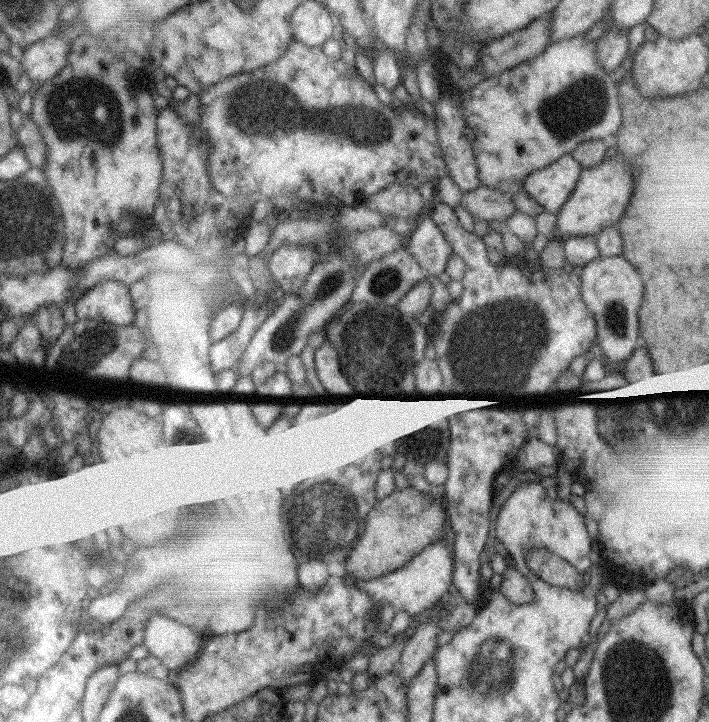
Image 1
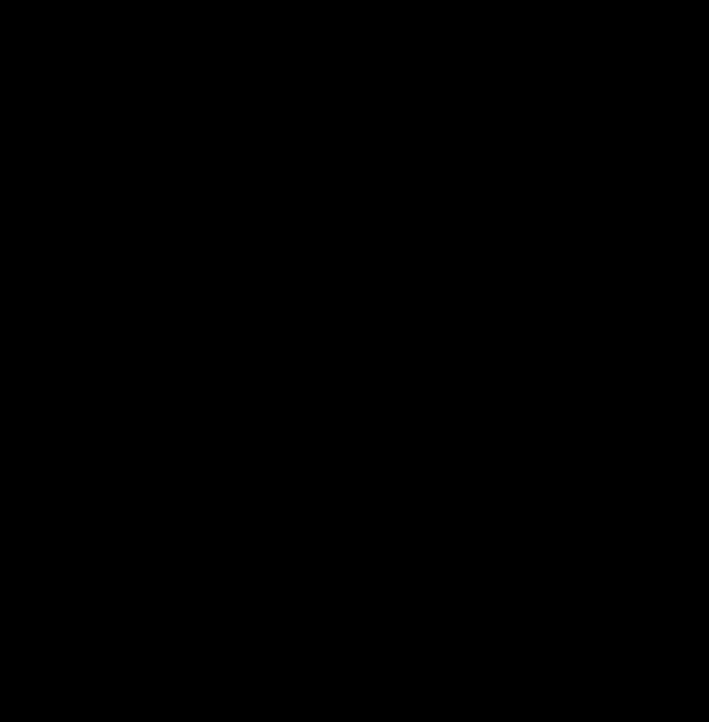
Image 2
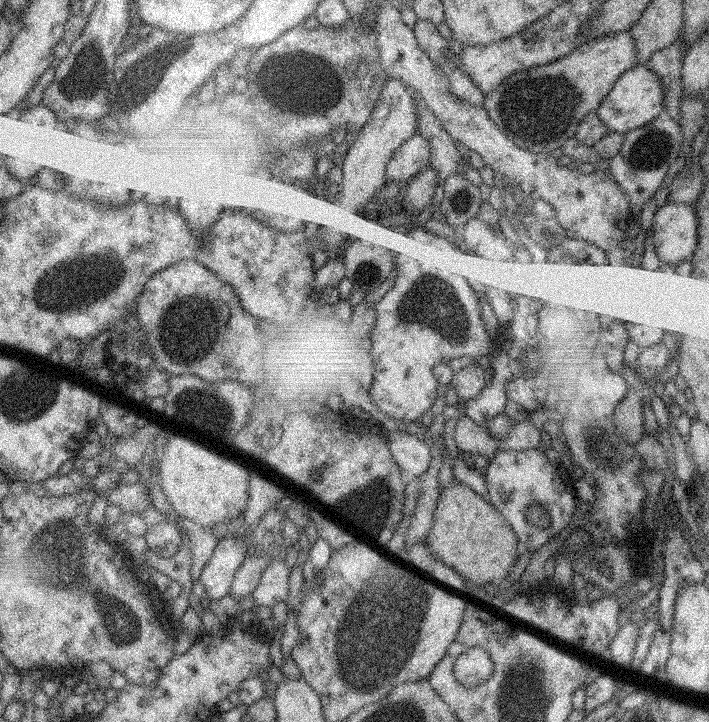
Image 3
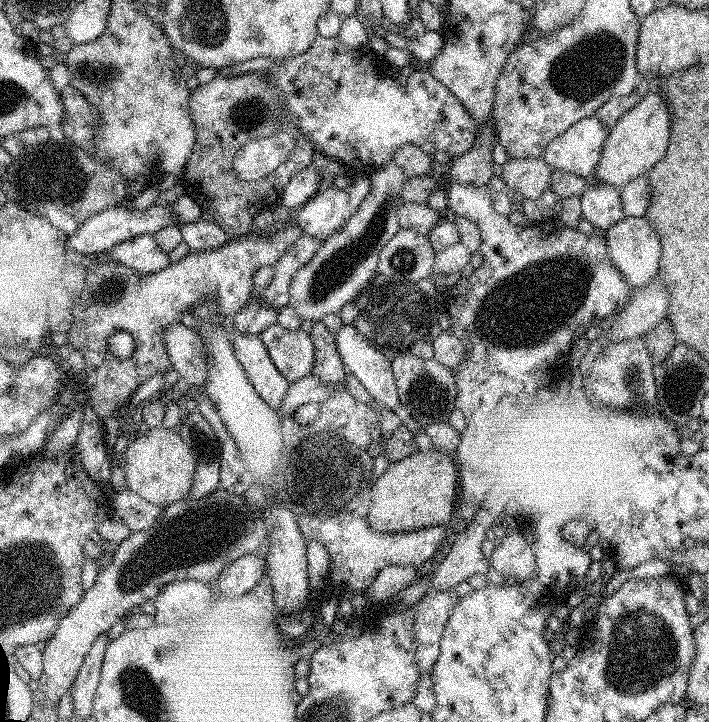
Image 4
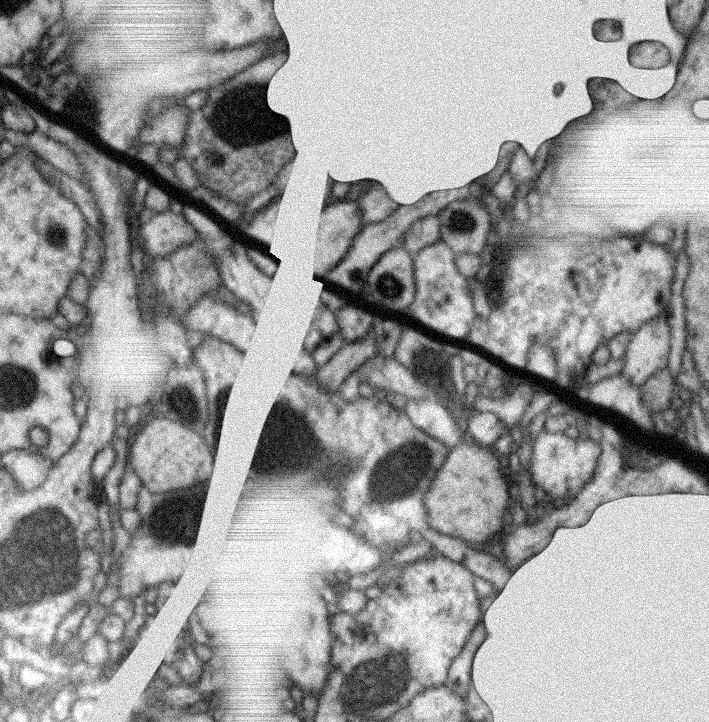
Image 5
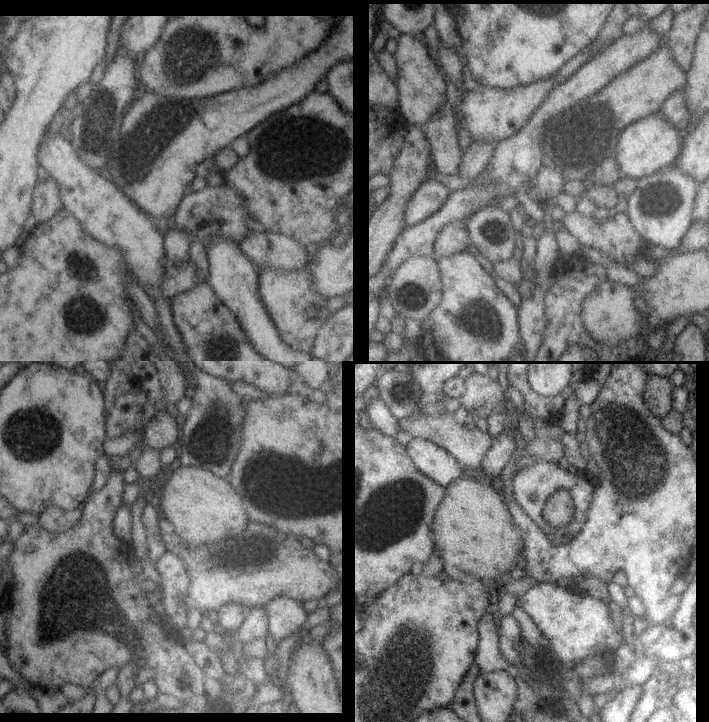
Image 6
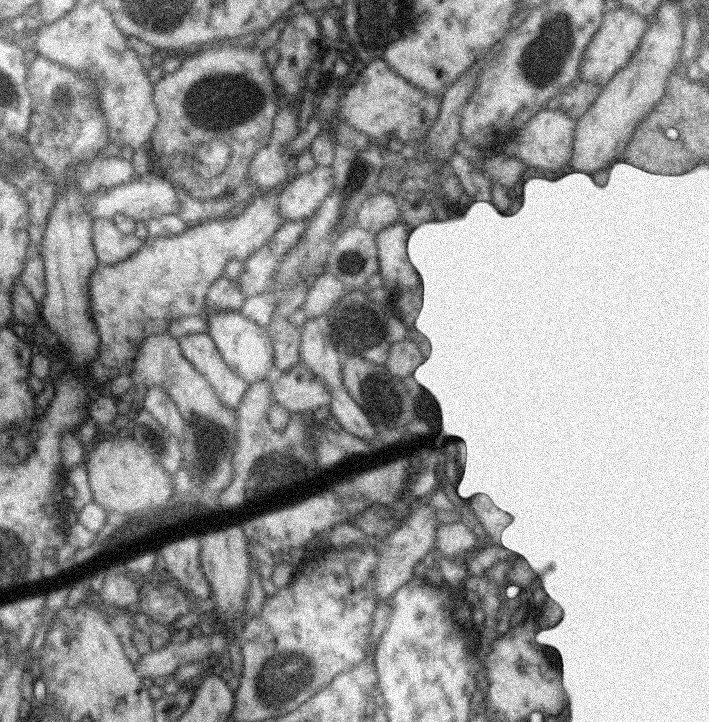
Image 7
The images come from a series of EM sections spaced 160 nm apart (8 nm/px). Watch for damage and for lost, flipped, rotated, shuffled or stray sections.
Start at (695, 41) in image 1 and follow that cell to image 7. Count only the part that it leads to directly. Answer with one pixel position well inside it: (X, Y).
(614, 45)

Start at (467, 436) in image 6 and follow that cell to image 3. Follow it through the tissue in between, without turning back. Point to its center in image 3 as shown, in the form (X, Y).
(469, 438)

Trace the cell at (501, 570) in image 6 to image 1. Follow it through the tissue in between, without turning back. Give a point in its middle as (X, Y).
(398, 527)

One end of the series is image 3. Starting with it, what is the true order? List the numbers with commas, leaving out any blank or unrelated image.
3, 6, 5, 7, 4, 1

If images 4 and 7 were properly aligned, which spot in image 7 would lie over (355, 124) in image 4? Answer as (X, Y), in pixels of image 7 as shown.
(314, 118)

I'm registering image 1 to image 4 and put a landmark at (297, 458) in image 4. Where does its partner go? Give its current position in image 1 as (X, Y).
(291, 509)

